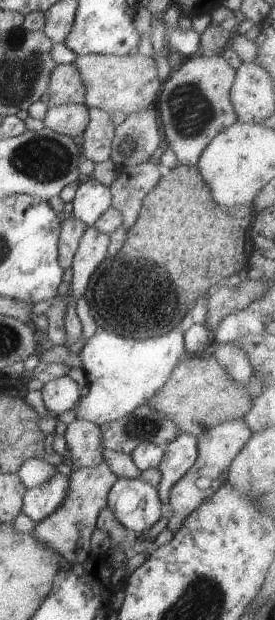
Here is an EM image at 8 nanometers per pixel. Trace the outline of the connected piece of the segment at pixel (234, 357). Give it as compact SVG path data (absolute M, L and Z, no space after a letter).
M230 344L213 345L210 352L222 370L235 380L236 384L242 384L244 387L248 379L252 378L251 364L240 348Z

